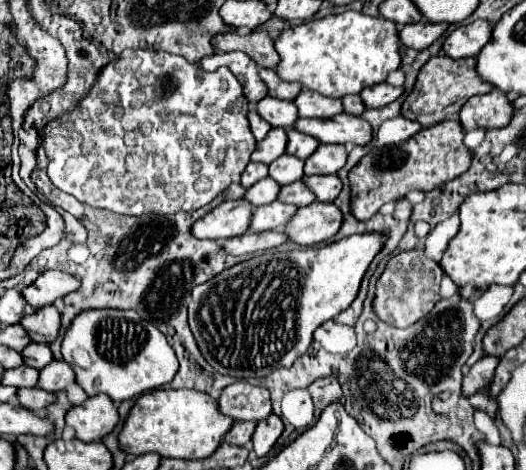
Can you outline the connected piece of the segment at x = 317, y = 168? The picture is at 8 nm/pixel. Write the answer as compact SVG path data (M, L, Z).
M319 145L317 153L313 153L305 161L305 175L333 175L347 161L347 149L343 145Z

